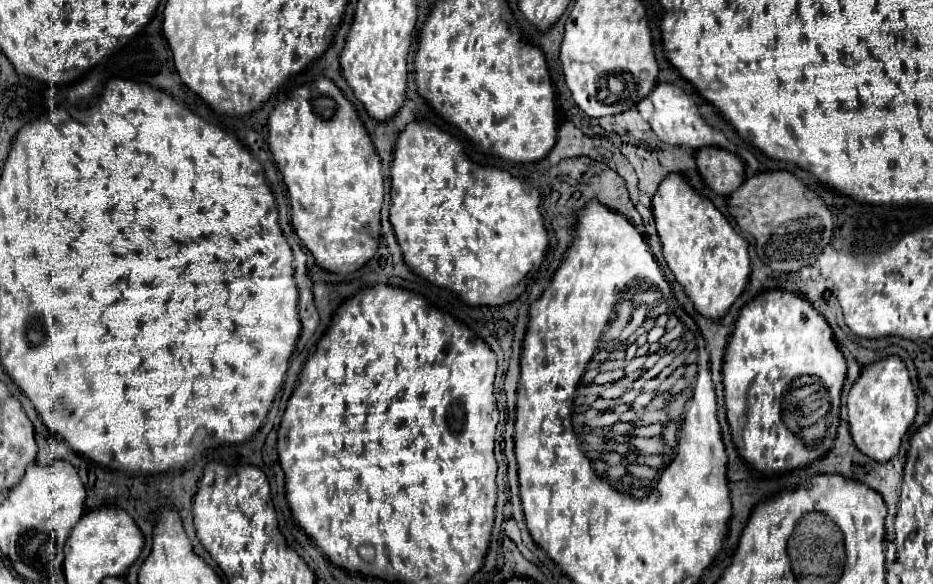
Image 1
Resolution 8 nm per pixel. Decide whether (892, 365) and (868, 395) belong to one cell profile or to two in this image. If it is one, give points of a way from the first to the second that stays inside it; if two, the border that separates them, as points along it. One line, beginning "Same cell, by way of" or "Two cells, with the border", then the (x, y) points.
Same cell, by way of (880, 387)

